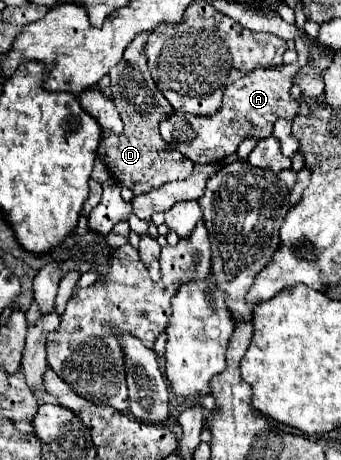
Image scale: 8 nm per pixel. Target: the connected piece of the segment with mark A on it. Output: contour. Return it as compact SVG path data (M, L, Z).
M296 39L295 50L298 53L298 61L284 65L280 69L254 69L236 83L228 85L224 91L224 103L216 115L200 119L198 115L174 113L168 117L168 121L160 123L160 135L168 143L172 143L176 151L186 155L194 163L210 163L228 157L236 153L240 141L246 137L254 139L270 137L276 119L284 117L292 121L300 111L300 101L290 95L290 87L292 87L292 75L296 75L300 67L308 61L306 42Z

